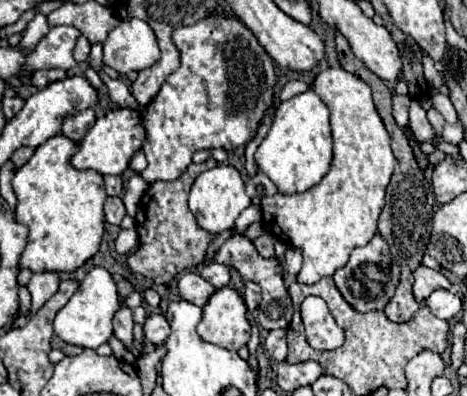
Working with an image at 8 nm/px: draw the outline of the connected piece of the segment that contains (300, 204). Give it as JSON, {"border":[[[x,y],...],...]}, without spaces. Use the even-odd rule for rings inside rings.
{"border":[[[328,68],[316,76],[312,90],[328,104],[334,138],[334,160],[330,172],[320,184],[300,194],[280,194],[262,198],[264,230],[300,248],[304,266],[298,274],[300,284],[316,284],[324,276],[332,276],[348,262],[356,246],[368,244],[378,226],[378,216],[384,208],[384,192],[396,166],[390,148],[390,136],[372,102],[372,90],[354,74],[338,68]]]}

